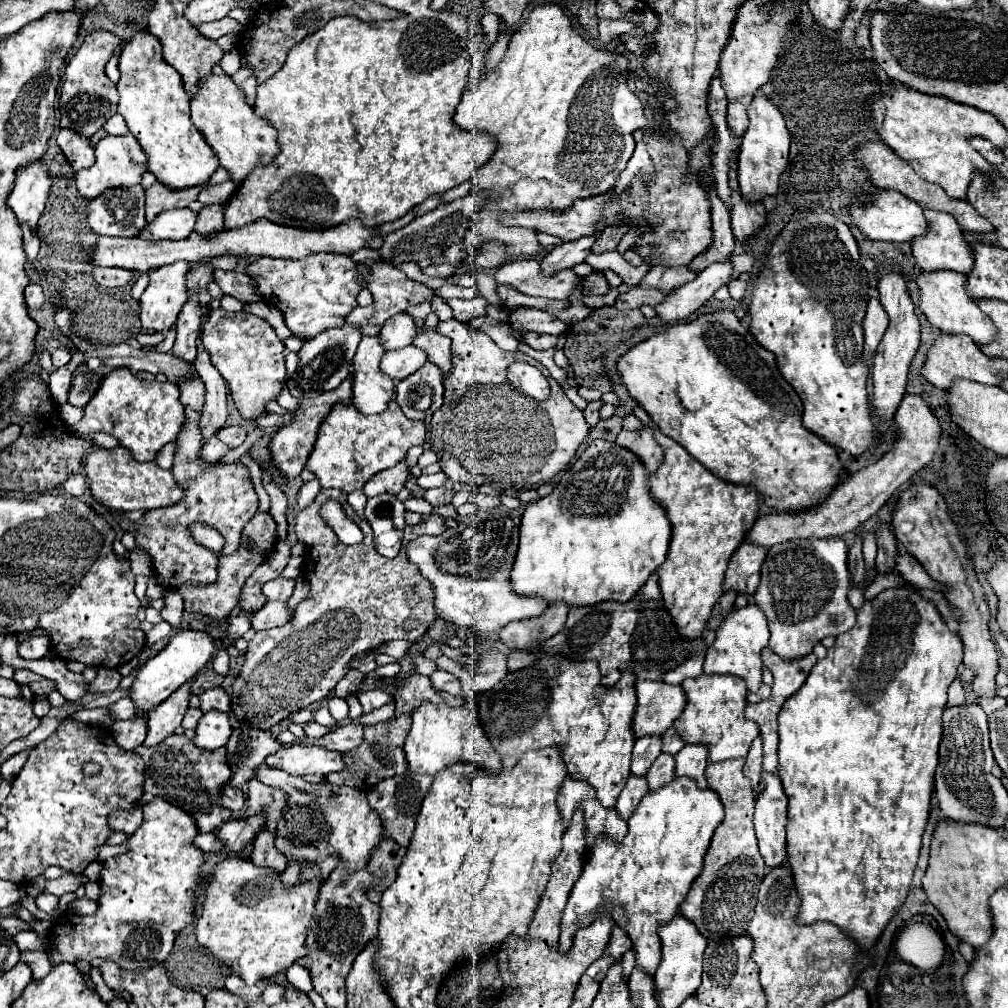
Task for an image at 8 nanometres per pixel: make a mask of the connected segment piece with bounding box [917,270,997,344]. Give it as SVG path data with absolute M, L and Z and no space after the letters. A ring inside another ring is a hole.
M941 270L937 274L921 274L917 280L919 292L921 292L919 308L923 310L927 320L933 326L937 326L941 332L945 332L945 334L967 334L977 344L989 344L997 336L995 324L991 322L991 318L987 318L987 314L983 314L983 310L979 310L977 302L967 294L965 280L967 280L965 274L949 272L949 270Z

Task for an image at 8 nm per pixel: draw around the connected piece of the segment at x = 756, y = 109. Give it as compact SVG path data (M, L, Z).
M755 92L751 106L747 108L749 128L741 138L739 148L739 186L747 200L761 200L769 194L777 194L779 174L785 170L789 160L791 136L781 110L761 92Z

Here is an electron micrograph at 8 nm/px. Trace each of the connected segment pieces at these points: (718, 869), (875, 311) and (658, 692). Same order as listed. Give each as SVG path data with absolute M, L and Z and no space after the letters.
M745 758L709 762L705 776L707 784L719 794L725 806L725 818L711 838L711 846L705 854L705 868L695 878L685 902L681 904L681 914L695 922L699 932L707 940L721 940L739 934L747 934L747 926L753 918L757 890L765 876L765 862L757 848L757 838L753 830L753 810L755 794L751 782L743 776Z
M871 300L867 306L867 314L863 320L863 330L865 330L865 352L863 358L867 358L867 362L873 358L885 330L889 326L889 318L887 312L881 308L879 300Z
M637 678L637 710L633 716L635 736L645 734L663 734L683 712L687 704L687 694L681 690L681 684L653 682Z

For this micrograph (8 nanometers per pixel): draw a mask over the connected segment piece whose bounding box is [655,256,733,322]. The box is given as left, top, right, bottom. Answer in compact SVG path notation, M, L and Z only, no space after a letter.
M731 256L723 262L713 262L695 280L683 284L679 290L667 296L663 304L655 306L655 312L663 318L663 322L685 320L689 318L691 312L703 306L705 300L711 298L719 286L727 284L731 280L731 274L733 274Z

